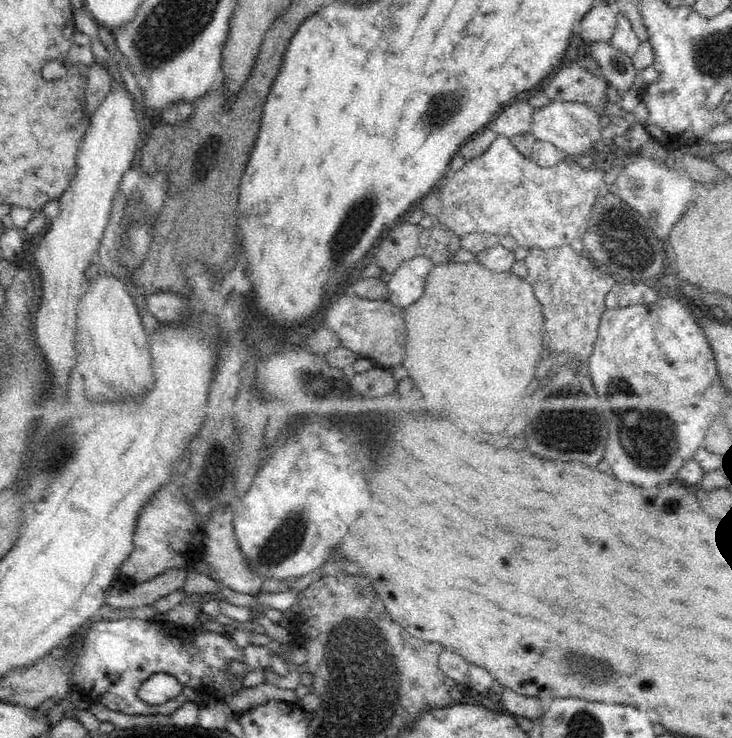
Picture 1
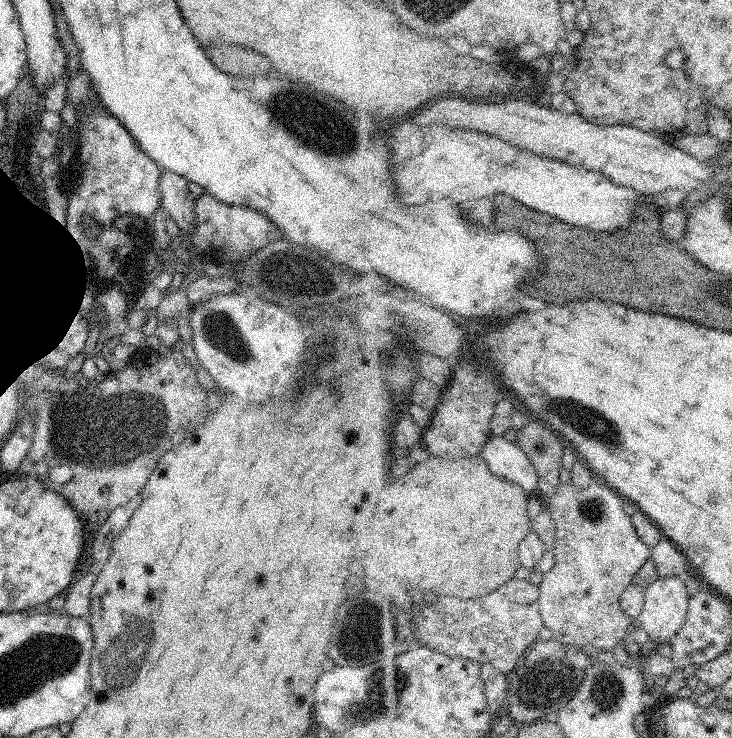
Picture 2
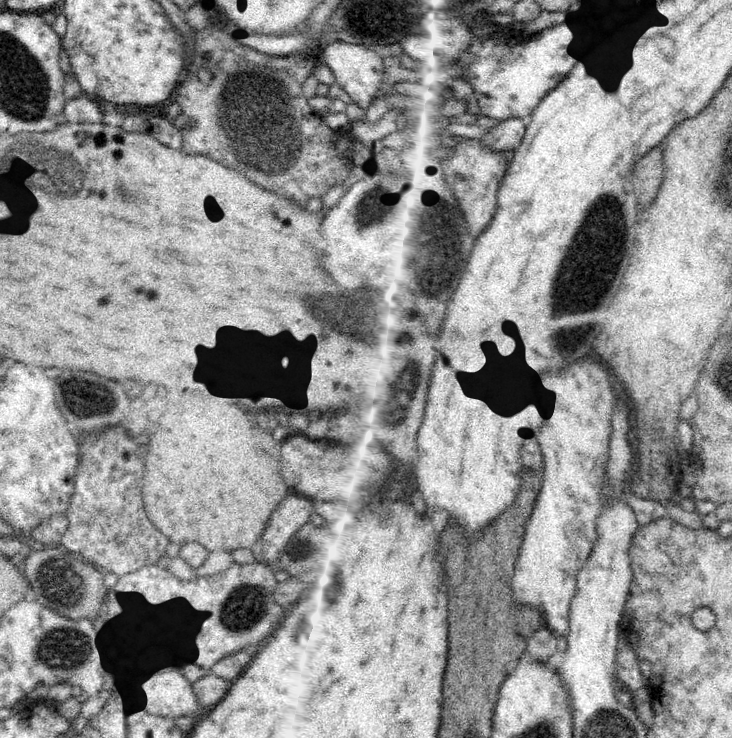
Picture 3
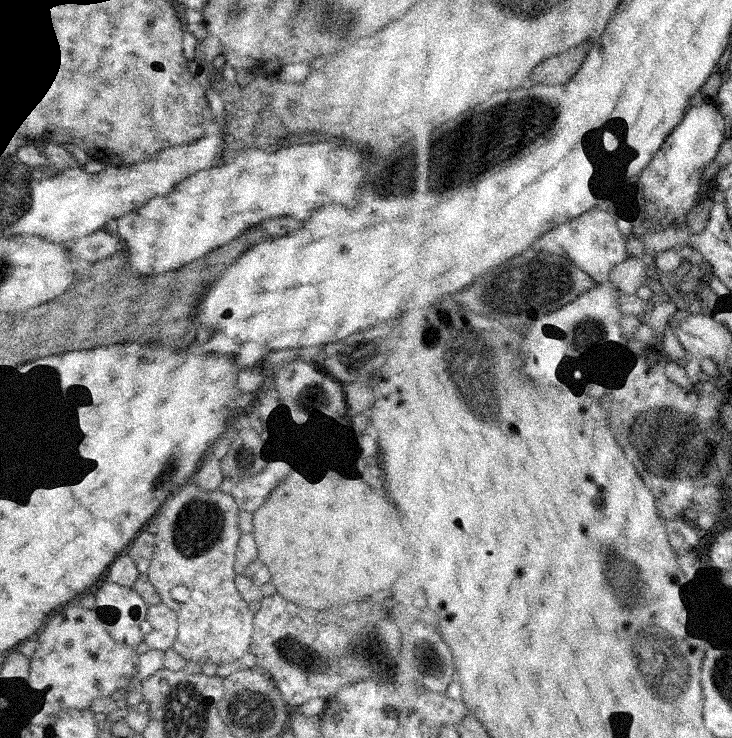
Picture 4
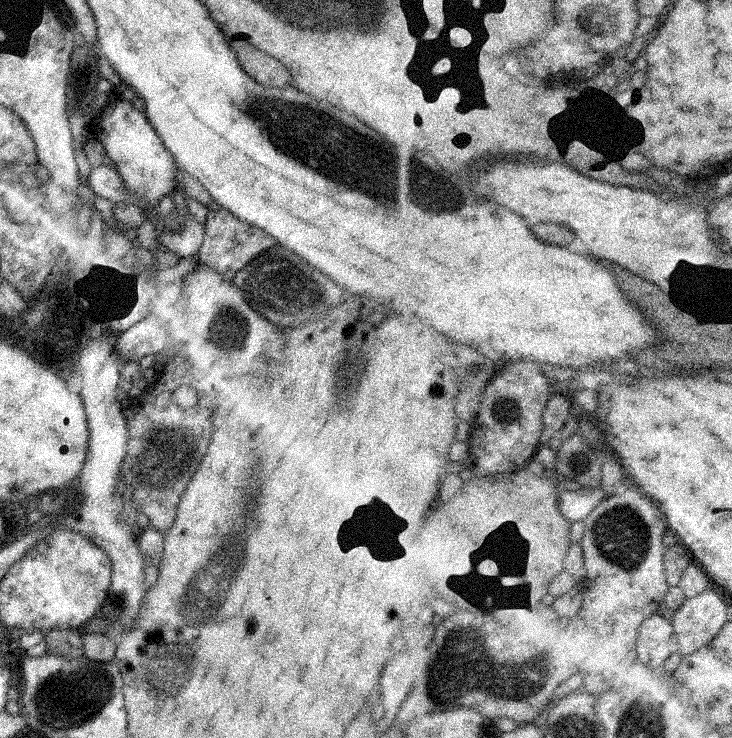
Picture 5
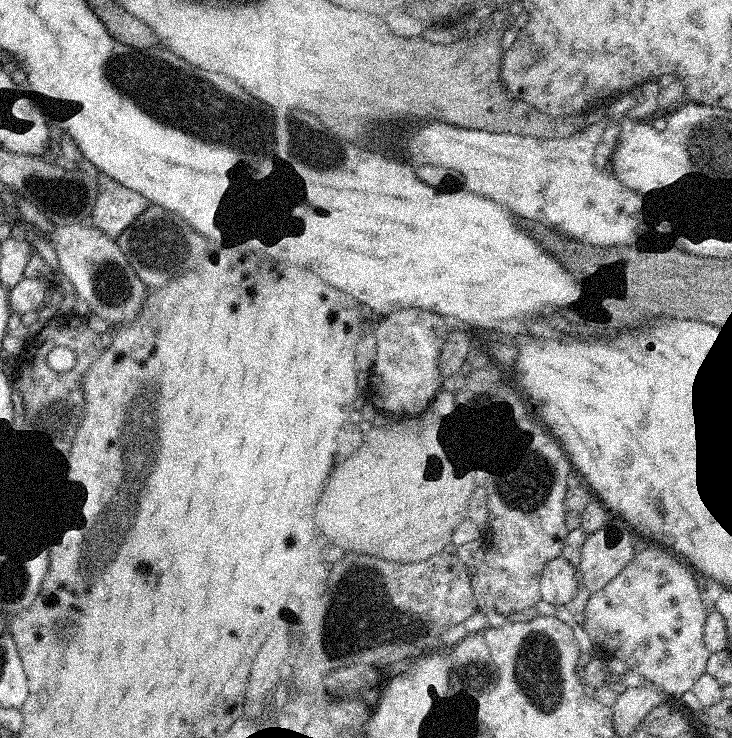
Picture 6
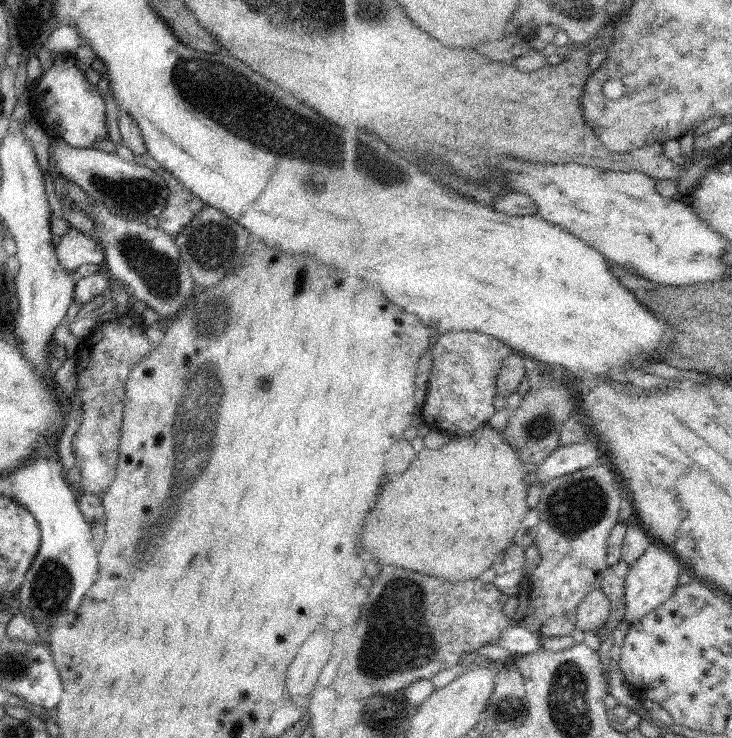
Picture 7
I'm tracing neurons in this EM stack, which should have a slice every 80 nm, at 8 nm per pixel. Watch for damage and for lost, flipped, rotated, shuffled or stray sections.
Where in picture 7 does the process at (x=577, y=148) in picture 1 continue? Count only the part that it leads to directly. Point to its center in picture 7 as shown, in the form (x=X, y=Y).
(x=652, y=581)

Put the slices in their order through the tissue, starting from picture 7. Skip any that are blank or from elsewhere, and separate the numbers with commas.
7, 6, 5, 4, 3, 2, 1

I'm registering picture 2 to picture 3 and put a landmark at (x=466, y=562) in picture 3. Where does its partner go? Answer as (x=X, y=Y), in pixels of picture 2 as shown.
(x=589, y=287)

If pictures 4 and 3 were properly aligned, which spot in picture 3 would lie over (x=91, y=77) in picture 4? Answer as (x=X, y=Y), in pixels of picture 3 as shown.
(x=710, y=635)

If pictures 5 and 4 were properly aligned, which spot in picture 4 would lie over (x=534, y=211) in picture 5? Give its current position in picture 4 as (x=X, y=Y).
(x=289, y=199)

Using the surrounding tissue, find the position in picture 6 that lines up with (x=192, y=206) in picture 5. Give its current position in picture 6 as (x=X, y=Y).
(x=73, y=176)

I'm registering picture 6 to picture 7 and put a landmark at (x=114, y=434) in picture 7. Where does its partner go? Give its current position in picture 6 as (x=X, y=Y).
(x=65, y=432)

